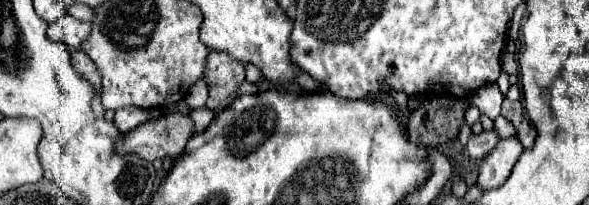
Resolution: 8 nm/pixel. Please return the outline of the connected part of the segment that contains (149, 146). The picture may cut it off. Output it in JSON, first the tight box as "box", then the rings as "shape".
{"box":[116,114,192,160],"shape":[[[168,114],[140,124],[116,142],[118,154],[138,154],[142,160],[180,156],[192,134],[192,120],[182,114]]]}

